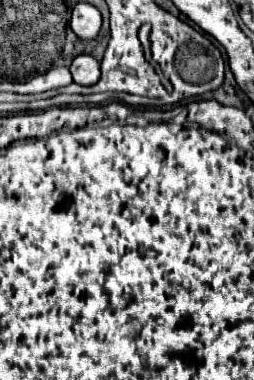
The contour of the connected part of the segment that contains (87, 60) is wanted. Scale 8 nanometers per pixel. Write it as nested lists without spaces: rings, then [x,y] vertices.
[[[89,54],[77,56],[69,66],[69,70],[73,72],[73,82],[83,86],[91,86],[101,78],[101,64]]]

